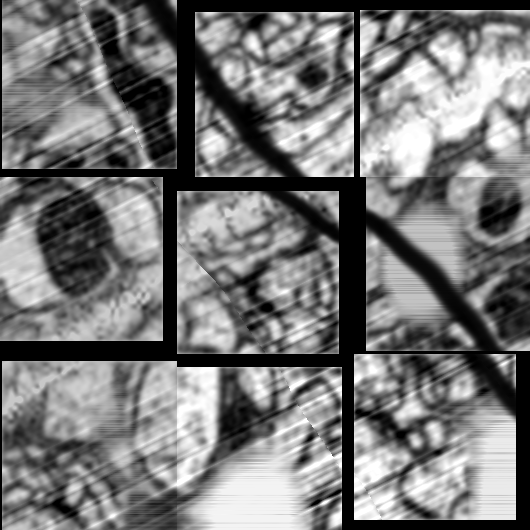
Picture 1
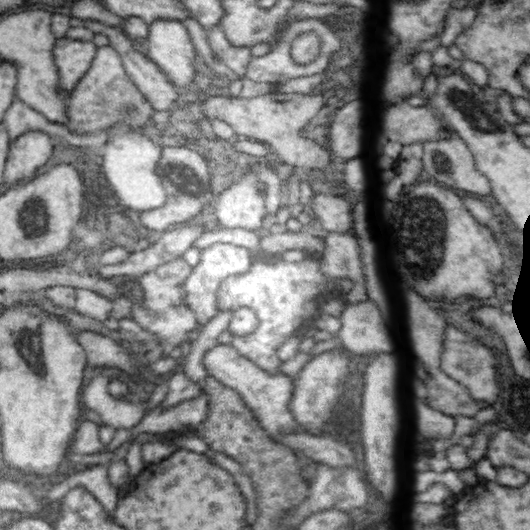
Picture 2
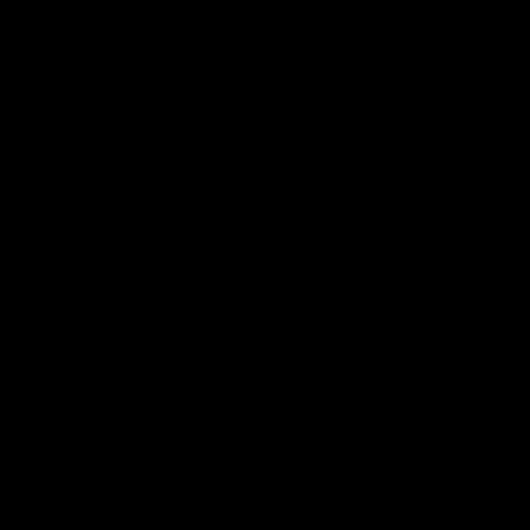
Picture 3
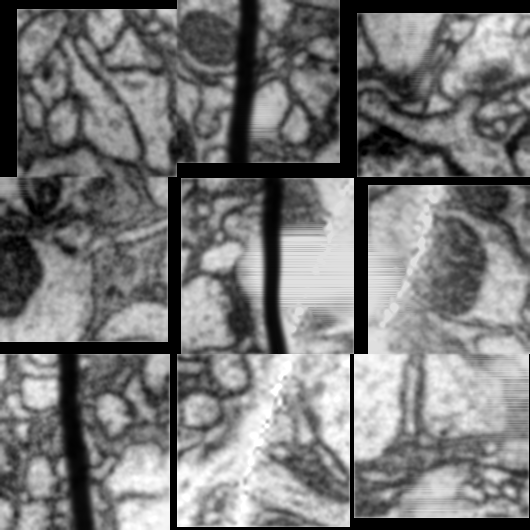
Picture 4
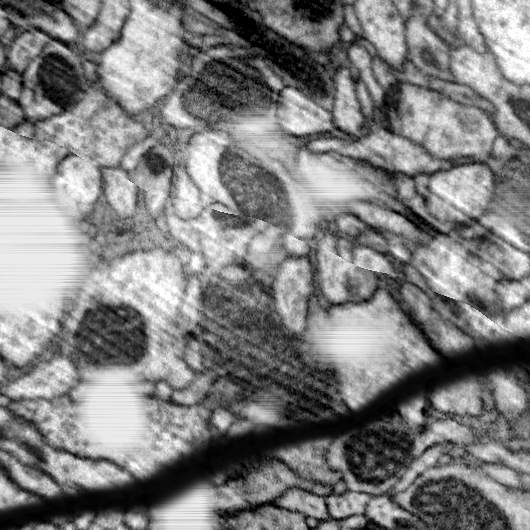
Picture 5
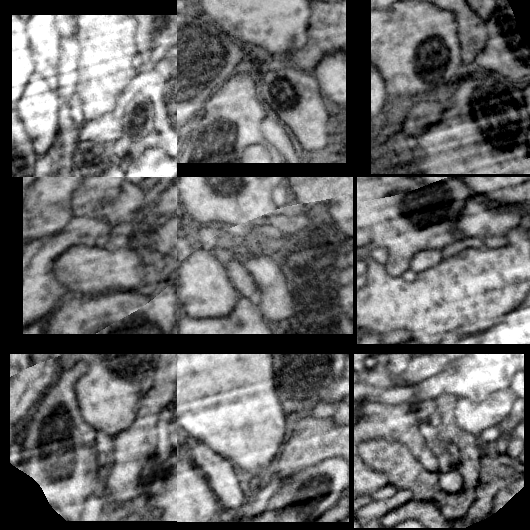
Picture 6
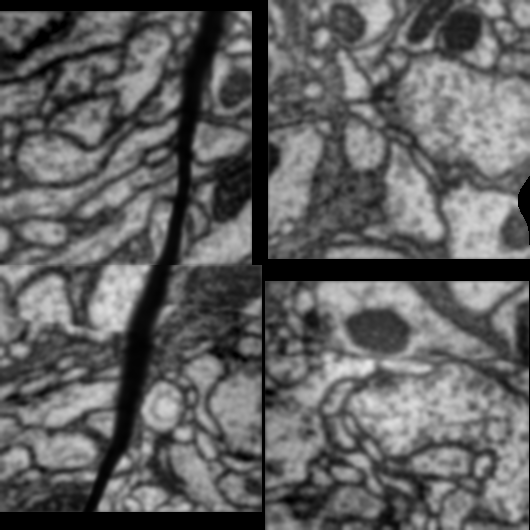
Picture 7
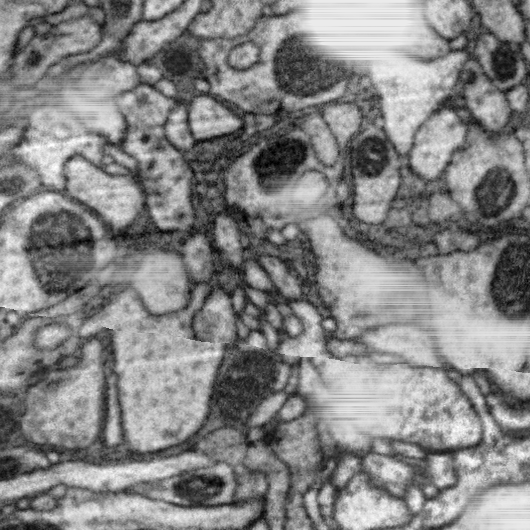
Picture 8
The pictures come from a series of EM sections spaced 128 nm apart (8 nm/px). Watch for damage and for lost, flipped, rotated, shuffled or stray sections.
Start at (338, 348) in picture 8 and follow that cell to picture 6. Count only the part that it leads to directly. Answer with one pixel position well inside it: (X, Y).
(421, 261)

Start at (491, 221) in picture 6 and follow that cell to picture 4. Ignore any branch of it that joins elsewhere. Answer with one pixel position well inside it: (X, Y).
(161, 325)

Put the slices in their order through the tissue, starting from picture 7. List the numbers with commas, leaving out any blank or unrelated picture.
7, 5, 6, 8, 4, 1, 2

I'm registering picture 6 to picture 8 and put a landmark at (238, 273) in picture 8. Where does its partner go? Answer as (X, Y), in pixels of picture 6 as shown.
(273, 253)

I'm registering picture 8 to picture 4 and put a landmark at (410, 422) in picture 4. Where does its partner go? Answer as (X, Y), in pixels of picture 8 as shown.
(111, 426)

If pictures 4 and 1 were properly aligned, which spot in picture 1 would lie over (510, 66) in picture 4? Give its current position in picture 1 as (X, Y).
(395, 371)

